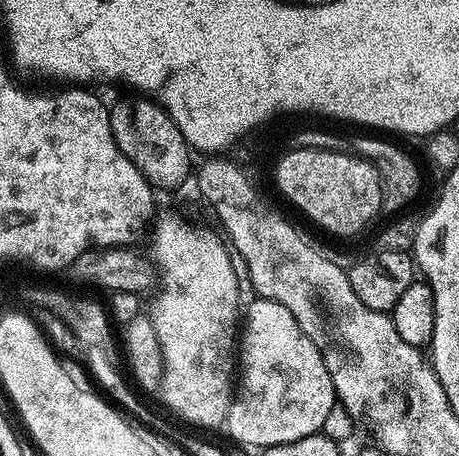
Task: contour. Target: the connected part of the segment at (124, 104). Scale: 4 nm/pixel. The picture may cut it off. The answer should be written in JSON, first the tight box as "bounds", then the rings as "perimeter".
{"bounds":[109,97,193,191],"perimeter":[[[131,97],[135,99],[119,99],[114,104],[113,102],[110,104],[109,110],[111,112],[111,128],[113,129],[113,137],[117,141],[117,149],[121,149],[121,153],[125,153],[125,157],[129,157],[129,161],[133,161],[133,165],[137,165],[137,169],[141,169],[141,173],[147,179],[147,182],[151,184],[152,188],[160,189],[159,187],[164,187],[165,190],[171,191],[174,187],[179,187],[183,182],[187,179],[187,174],[191,171],[191,155],[193,156],[192,148],[187,146],[187,142],[185,141],[185,137],[181,133],[181,129],[177,129],[177,125],[173,120],[169,117],[169,113],[167,112],[166,107],[160,105],[158,102],[155,103],[154,98],[151,97]]]}

